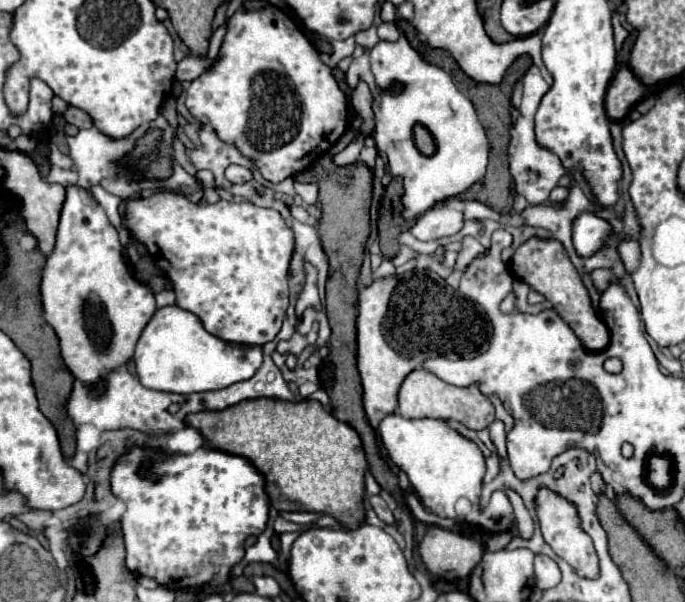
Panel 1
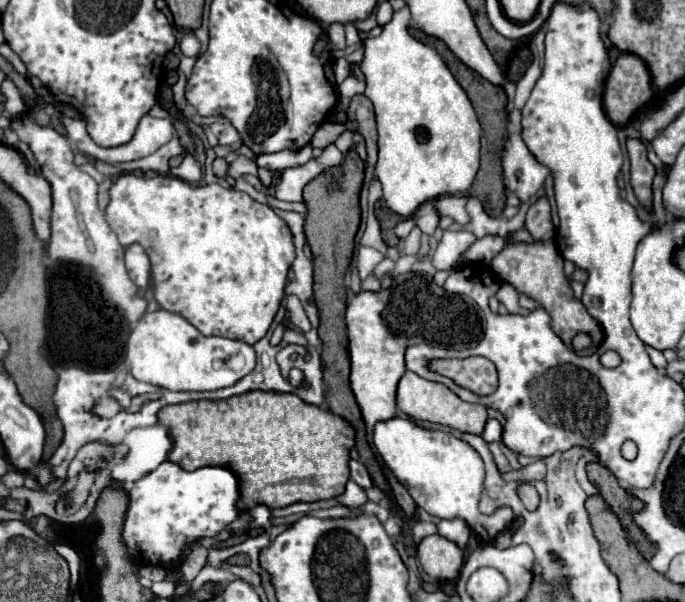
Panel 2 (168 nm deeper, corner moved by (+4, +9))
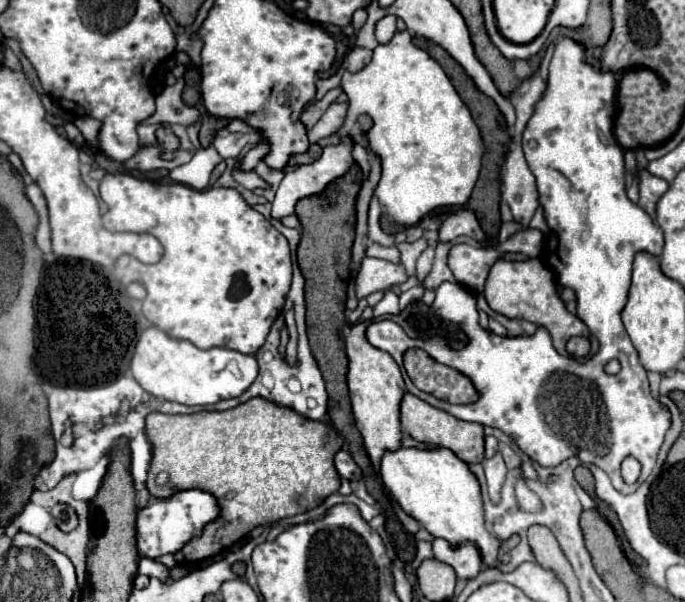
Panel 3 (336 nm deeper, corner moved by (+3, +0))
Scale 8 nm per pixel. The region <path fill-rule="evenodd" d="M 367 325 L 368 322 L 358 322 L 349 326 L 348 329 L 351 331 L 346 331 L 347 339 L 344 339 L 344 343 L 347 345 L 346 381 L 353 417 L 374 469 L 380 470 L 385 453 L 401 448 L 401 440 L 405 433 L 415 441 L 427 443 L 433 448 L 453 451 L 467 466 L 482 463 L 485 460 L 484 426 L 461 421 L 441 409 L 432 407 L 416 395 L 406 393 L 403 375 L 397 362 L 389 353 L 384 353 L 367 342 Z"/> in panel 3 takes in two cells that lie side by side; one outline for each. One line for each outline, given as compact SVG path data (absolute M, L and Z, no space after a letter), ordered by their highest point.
M358 322L349 326L351 331L345 333L347 339L344 339L344 343L347 345L348 357L346 381L355 425L363 438L372 466L379 471L384 454L388 451L398 451L402 446L401 440L405 433L402 432L400 422L400 406L406 394L406 387L401 369L393 357L367 342L367 325L368 322Z
M406 393L401 401L400 422L402 432L408 434L415 441L427 443L433 448L449 449L467 466L472 465L472 463L482 463L485 460L484 439L486 437L484 426L479 425L479 423L461 421L410 393Z

